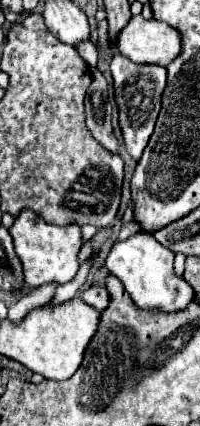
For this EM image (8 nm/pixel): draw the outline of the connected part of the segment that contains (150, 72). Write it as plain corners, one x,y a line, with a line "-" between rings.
116,54
110,64
110,72
114,78
114,90
116,90
116,104
120,112
120,128
124,136
124,146
128,154
138,162
152,132
156,118
160,114
160,98
166,86
166,68
156,64
136,64
128,60
122,54

